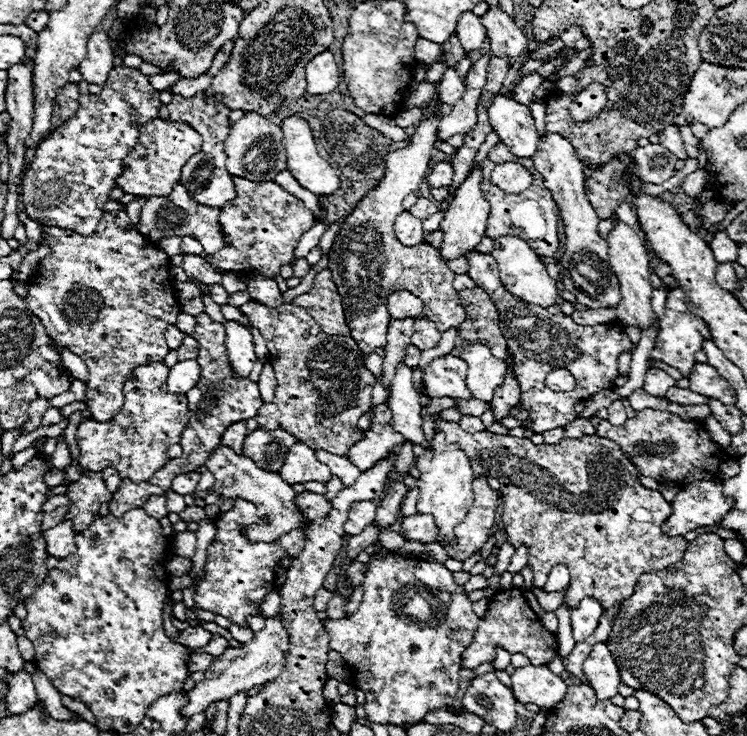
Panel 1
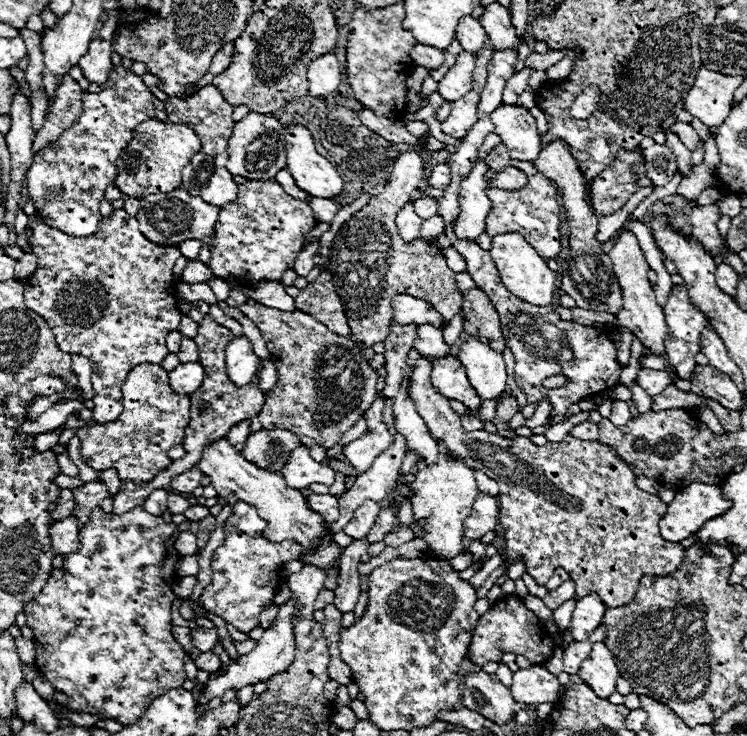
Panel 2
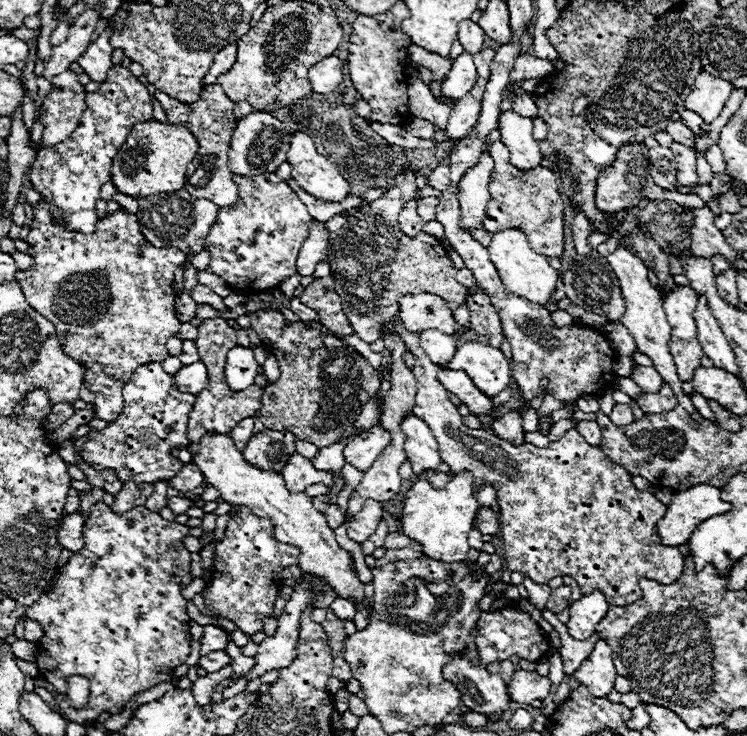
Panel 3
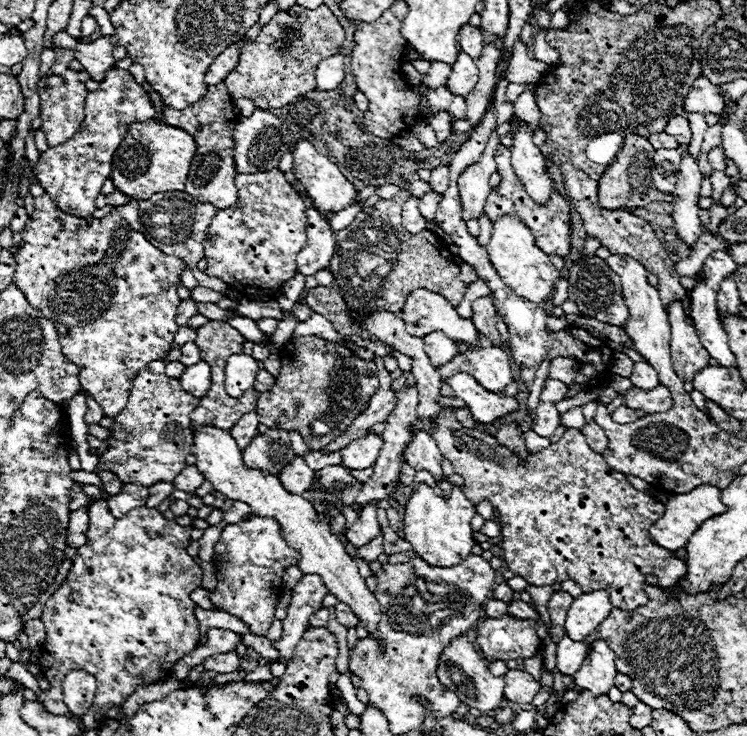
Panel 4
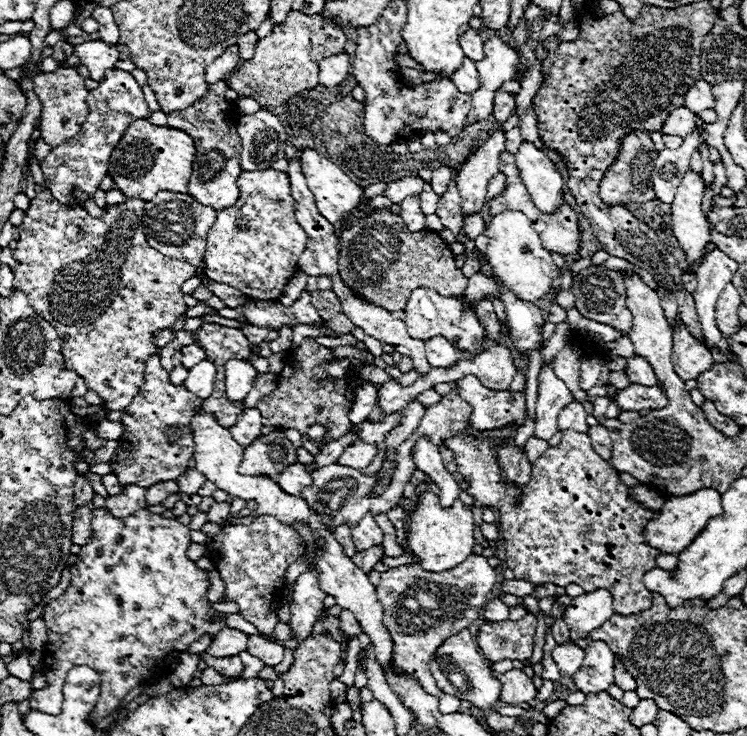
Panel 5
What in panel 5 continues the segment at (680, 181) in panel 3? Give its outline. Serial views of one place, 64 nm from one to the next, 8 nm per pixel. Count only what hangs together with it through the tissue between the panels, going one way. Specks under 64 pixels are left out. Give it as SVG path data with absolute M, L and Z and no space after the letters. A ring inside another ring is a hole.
M688 172L676 192L672 202L672 230L686 254L688 266L704 256L710 240L710 228L702 210L704 182L698 174Z

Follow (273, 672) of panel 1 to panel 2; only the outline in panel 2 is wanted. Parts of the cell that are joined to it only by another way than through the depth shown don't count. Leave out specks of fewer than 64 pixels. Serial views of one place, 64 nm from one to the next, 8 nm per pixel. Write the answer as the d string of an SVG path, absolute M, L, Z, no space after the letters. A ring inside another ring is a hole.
M288 600L280 612L278 612L278 618L272 622L272 628L270 630L264 630L264 636L256 642L256 648L246 654L246 656L240 656L240 662L238 664L230 664L230 670L228 674L216 678L214 674L210 676L210 680L206 682L206 692L202 696L202 700L198 704L204 704L204 702L210 702L212 698L216 696L222 696L228 688L242 688L246 684L258 684L262 680L268 680L276 674L280 674L282 670L286 670L292 660L294 660L294 648L296 648L296 642L294 642L294 626L292 626L292 618L294 618L294 608L296 608L296 600Z

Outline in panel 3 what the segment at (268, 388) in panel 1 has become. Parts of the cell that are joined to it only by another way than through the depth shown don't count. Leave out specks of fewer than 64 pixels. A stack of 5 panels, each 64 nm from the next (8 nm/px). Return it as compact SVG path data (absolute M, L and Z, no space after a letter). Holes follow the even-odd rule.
M268 354L268 360L262 364L262 370L264 370L264 374L268 376L270 382L276 382L278 376L280 376L280 368L278 368L278 364L276 364L272 354Z

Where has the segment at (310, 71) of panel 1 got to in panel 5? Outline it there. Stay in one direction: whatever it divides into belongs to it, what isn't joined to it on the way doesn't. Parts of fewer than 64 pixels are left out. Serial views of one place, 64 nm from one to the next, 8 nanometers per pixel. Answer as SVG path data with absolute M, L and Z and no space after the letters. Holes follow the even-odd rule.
M346 52L330 56L328 60L320 64L320 84L322 86L342 84L348 78L348 74L350 74L350 56Z

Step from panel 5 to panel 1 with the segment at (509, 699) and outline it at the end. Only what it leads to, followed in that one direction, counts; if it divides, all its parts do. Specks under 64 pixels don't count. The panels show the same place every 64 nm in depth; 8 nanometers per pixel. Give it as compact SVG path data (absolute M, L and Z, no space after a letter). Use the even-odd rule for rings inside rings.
M526 666L512 674L514 698L522 704L536 704L554 708L566 694L568 686L546 666Z

